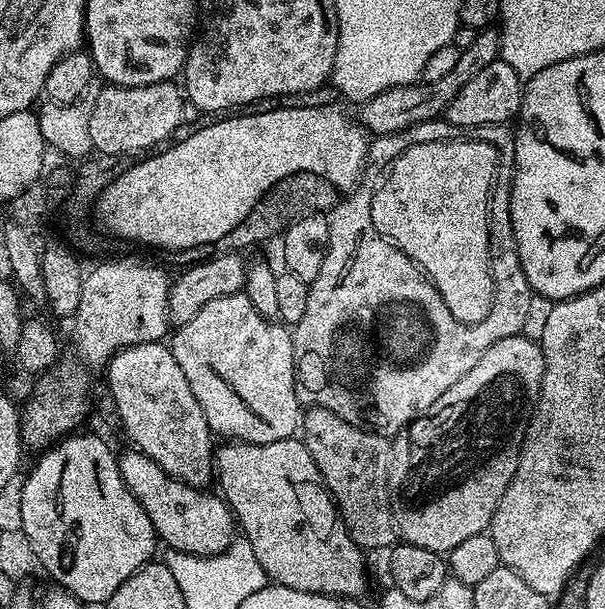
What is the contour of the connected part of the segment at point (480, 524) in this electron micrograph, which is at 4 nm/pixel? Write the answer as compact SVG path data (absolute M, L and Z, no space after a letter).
M521 335L500 339L484 351L480 363L464 375L426 413L411 421L392 441L390 455L390 510L397 536L407 545L448 555L471 535L489 530L496 507L516 475L522 440L542 386L544 355L539 342Z

